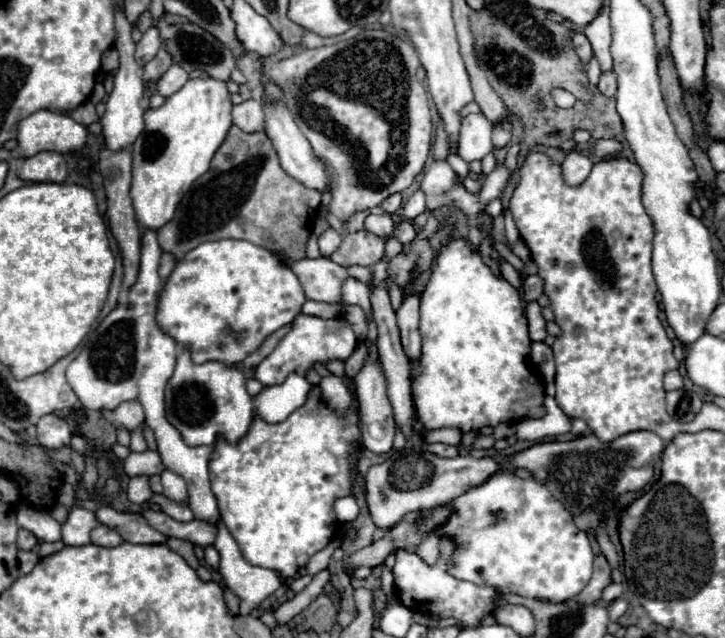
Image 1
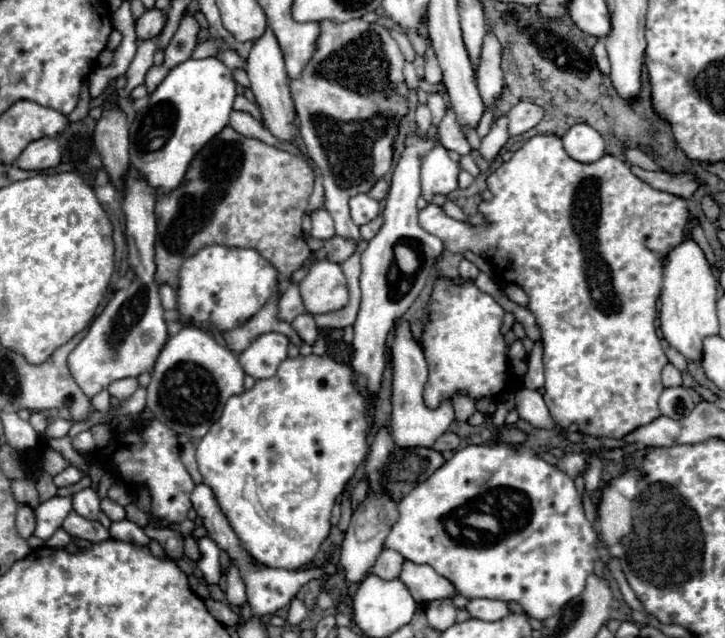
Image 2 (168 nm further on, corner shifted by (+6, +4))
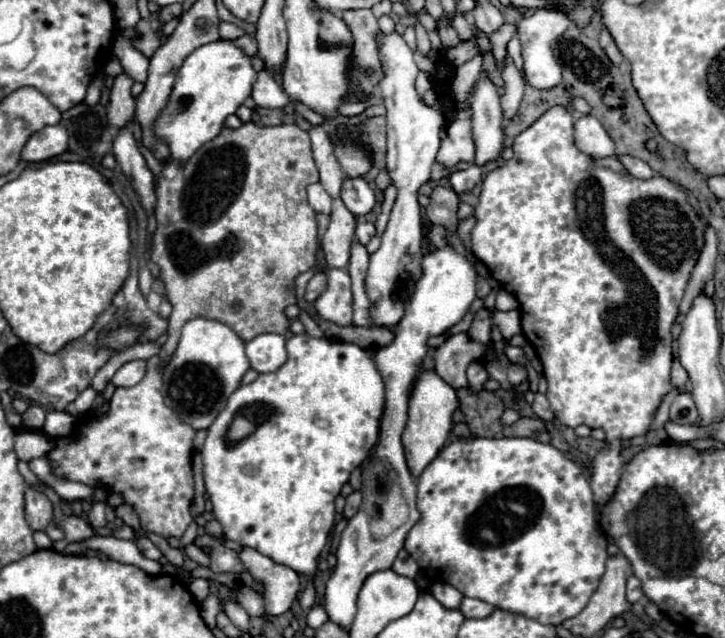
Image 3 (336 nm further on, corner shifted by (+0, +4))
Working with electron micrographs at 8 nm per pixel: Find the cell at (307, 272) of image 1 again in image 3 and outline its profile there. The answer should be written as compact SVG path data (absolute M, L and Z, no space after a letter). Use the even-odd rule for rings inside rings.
M327 269L327 287L313 305L319 317L337 325L351 325L353 297L349 273L345 269Z

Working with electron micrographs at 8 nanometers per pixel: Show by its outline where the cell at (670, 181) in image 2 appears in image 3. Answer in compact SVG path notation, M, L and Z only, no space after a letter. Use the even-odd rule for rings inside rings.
M623 155L623 157L619 157L619 161L621 161L621 163L625 165L625 169L627 169L633 177L637 177L637 179L651 179L651 177L655 175L653 169L651 169L645 161L641 161L641 159Z

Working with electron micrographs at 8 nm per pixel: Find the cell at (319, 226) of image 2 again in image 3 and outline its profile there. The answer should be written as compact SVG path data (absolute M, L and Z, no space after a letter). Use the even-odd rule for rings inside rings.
M315 183L307 189L307 195L309 195L309 205L315 209L315 213L325 213L325 215L331 215L331 199L329 195L323 191L321 183Z

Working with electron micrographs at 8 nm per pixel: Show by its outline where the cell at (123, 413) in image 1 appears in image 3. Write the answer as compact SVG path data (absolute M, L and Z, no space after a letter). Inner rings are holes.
M129 361L125 363L111 379L115 387L133 387L137 385L147 373L147 363L145 361Z

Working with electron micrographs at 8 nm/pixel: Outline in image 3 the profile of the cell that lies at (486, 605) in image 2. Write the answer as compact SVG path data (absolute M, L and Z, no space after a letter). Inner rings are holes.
M465 597L463 603L461 603L461 607L459 607L459 611L463 611L463 615L467 619L485 619L485 617L489 617L495 611L495 607L489 605L489 603L485 603L485 601L481 601L481 599L469 599L469 597Z

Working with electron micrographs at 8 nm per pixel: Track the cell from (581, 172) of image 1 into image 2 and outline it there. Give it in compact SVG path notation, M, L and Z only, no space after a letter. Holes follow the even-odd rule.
M587 123L571 125L569 131L563 135L565 151L581 163L593 163L605 155L605 141L603 137L589 127Z

